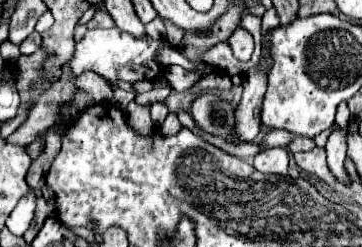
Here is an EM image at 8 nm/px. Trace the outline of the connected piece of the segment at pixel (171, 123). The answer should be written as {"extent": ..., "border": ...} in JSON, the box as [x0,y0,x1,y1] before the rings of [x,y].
{"extent":[161,112,181,134],"border":[[[169,112],[169,116],[167,116],[165,122],[161,124],[161,132],[163,132],[163,134],[175,134],[179,128],[181,128],[181,124],[179,124],[179,120],[177,120],[177,114],[175,114],[175,112]]]}

